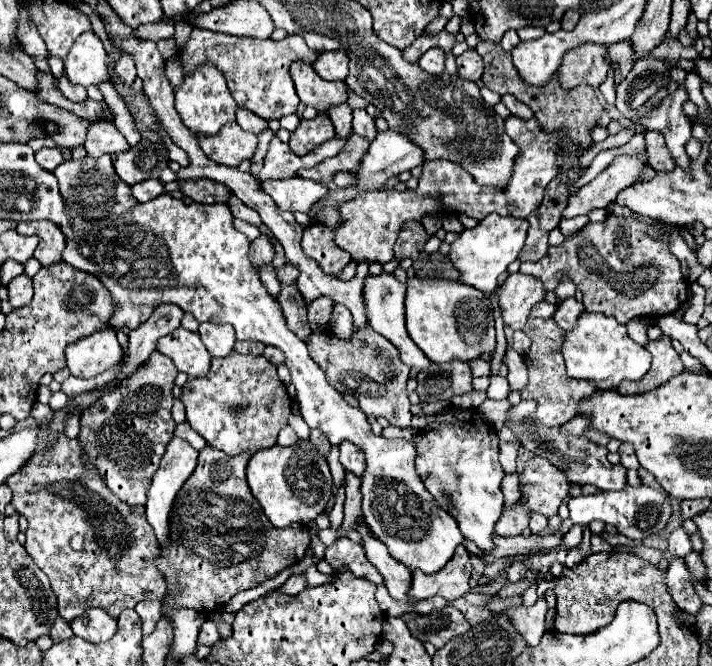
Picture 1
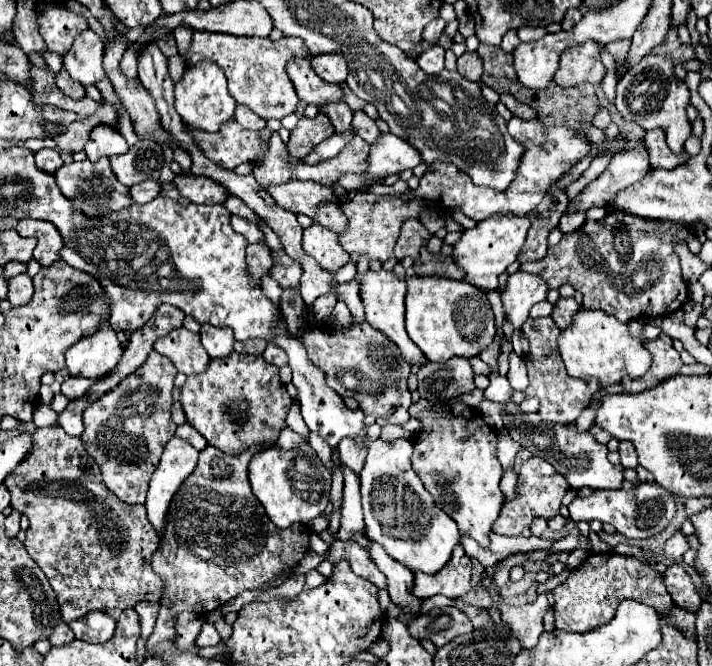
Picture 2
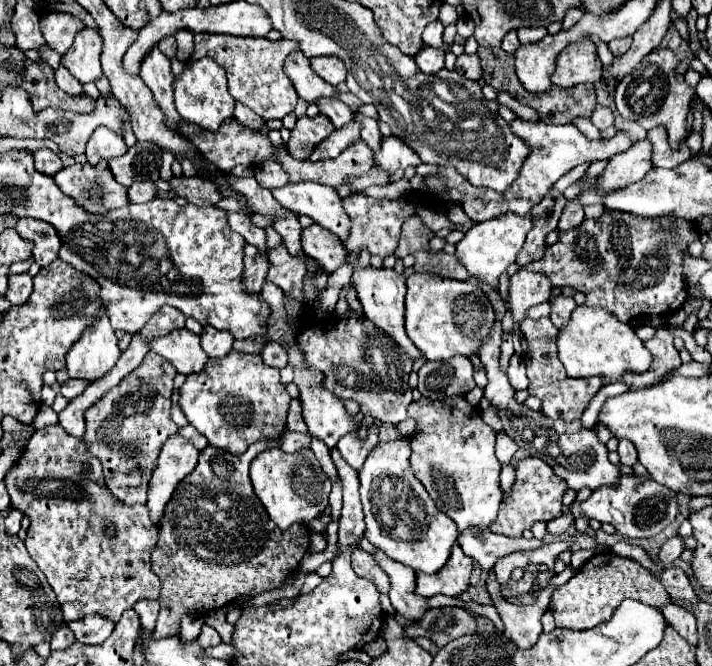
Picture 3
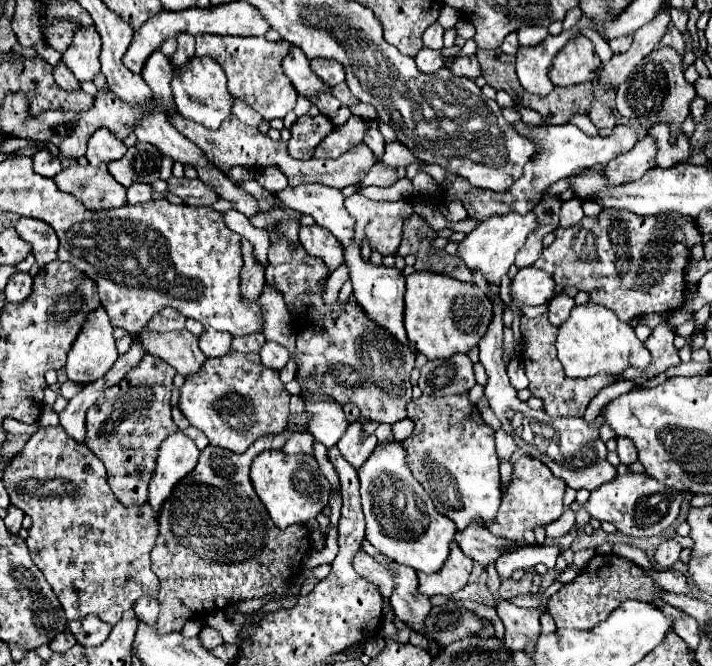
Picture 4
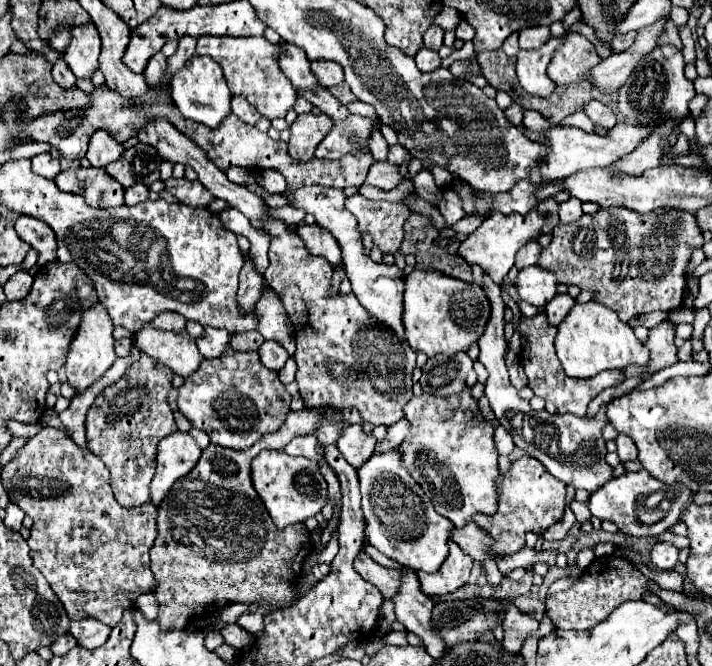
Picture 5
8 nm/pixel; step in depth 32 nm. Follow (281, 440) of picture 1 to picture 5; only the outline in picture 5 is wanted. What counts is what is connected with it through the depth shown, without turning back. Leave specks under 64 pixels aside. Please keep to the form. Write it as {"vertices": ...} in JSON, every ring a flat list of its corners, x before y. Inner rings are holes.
{"vertices":[[310,434,310,436,296,436,296,438,284,448,284,452,290,454,290,456,304,456,304,458,314,460,314,462,320,464,316,446,318,446,318,440,316,440,314,434]]}

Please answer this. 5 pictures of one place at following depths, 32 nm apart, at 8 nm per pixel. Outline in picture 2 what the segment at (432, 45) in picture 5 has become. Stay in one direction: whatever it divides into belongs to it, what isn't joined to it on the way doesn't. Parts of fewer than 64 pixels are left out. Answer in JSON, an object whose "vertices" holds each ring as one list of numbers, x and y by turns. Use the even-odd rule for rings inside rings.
{"vertices":[[442,18,432,20,432,22,430,22,430,24,424,28,422,38,424,38,424,40,428,40,428,42,432,42,432,44,436,44,436,40,440,40,440,36,442,36,444,26,446,26,446,22,444,22]]}

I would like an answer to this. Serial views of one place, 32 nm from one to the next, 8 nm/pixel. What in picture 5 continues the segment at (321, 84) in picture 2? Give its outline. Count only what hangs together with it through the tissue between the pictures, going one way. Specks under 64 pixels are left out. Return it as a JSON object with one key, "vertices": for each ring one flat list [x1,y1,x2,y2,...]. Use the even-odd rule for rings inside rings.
{"vertices":[[282,42,284,48,278,54,278,66,286,74,286,78,296,88,314,88,318,86,318,80,310,72,310,62,306,60,306,52,298,48,296,44]]}

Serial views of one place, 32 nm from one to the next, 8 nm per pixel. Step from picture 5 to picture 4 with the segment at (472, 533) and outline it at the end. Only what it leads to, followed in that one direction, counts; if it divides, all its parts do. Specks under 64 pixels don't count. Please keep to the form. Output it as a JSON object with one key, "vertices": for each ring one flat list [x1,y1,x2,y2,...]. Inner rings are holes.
{"vertices":[[470,524,464,530,458,530,454,536,454,542,476,562,480,562,484,568,492,562,496,562,498,556,504,554,502,540,494,534,490,534,486,528,480,528,478,524]]}

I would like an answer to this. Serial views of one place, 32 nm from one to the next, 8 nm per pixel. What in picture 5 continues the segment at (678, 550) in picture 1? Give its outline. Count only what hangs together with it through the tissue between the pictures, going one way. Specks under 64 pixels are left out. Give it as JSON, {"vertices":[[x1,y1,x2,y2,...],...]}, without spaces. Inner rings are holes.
{"vertices":[[666,542,654,544,650,552,650,564,658,570,672,570,674,564,678,562,678,548]]}

